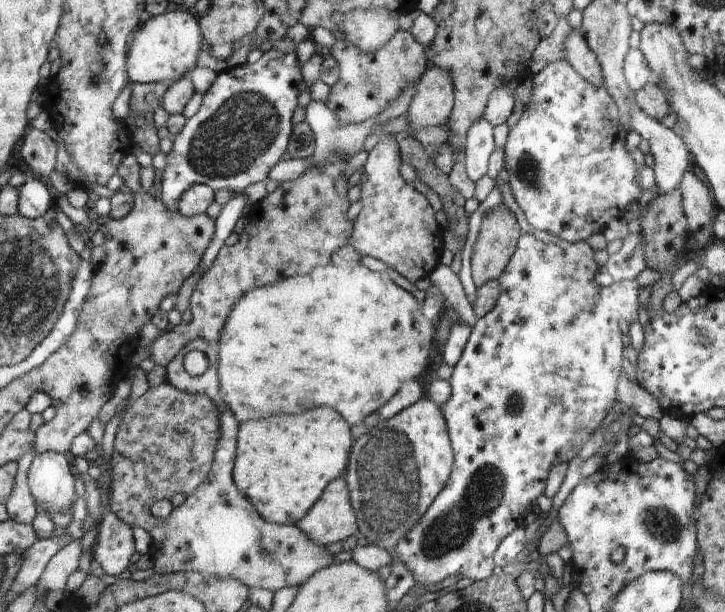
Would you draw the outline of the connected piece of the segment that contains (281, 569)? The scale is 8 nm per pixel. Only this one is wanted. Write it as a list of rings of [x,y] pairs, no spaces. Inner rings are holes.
[[[205,338],[190,340],[166,365],[167,383],[187,394],[206,395],[216,404],[219,410],[219,439],[205,484],[186,496],[180,506],[174,507],[165,519],[160,520],[160,532],[154,532],[153,540],[156,542],[160,540],[162,554],[166,556],[166,560],[160,560],[160,564],[166,564],[168,572],[192,570],[221,579],[237,578],[248,588],[267,588],[272,592],[286,587],[299,587],[304,585],[318,569],[324,569],[334,563],[334,549],[329,549],[322,543],[315,543],[297,524],[281,525],[266,521],[257,513],[256,507],[238,492],[235,480],[232,480],[232,468],[234,468],[234,458],[237,457],[237,434],[240,422],[221,394],[218,368],[219,344],[208,342]],[[192,350],[204,352],[209,360],[206,372],[199,376],[191,376],[184,369],[184,356]]]

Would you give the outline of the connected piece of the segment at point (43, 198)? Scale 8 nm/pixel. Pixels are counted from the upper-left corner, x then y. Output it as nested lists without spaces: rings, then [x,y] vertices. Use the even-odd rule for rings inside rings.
[[[33,177],[16,190],[18,195],[18,213],[34,220],[40,218],[48,209],[55,205],[55,194],[48,183]]]

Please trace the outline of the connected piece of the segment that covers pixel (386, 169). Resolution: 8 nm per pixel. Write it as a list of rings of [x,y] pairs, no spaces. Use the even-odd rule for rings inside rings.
[[[391,133],[379,135],[379,141],[368,153],[363,166],[365,177],[361,182],[362,210],[354,223],[350,237],[352,245],[361,255],[382,260],[410,282],[426,278],[436,268],[442,254],[442,232],[435,212],[426,195],[419,193],[400,175],[401,165],[398,143]]]

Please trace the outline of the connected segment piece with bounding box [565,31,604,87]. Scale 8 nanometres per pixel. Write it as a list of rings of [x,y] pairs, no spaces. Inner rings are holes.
[[[572,31],[568,35],[565,42],[565,60],[578,71],[582,78],[593,83],[594,86],[604,86],[603,71],[597,56],[581,33]]]

